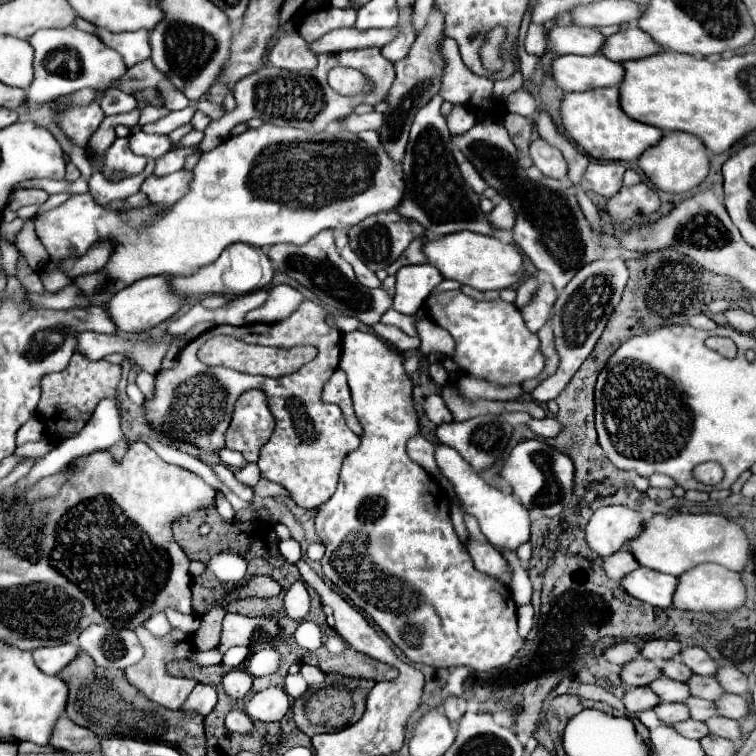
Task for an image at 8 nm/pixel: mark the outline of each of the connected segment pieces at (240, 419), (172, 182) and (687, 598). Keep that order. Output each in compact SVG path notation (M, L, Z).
M262 390L244 392L232 414L232 422L226 430L226 448L238 450L246 462L256 462L260 448L270 440L274 430L274 418L268 410Z
M182 168L180 172L156 178L156 176L148 176L142 184L142 192L148 194L148 200L152 206L158 208L160 216L162 212L166 212L176 200L180 200L184 196L184 192L188 192L188 184L192 182L192 172Z
M700 564L680 576L680 584L674 592L674 608L680 610L732 610L740 608L746 600L746 590L738 572L732 572L720 564Z

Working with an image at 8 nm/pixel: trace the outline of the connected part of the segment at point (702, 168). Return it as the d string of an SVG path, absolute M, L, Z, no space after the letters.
M664 132L664 140L660 140L660 144L656 144L656 148L648 148L648 152L644 152L644 156L640 156L638 160L638 168L646 174L646 178L664 192L688 192L692 188L696 188L700 182L704 182L704 178L708 176L708 150L704 148L704 144L686 132Z

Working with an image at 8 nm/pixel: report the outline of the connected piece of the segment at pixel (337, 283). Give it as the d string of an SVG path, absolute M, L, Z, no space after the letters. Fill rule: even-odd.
M332 230L320 232L304 246L296 246L296 244L270 246L268 256L276 268L280 268L290 278L298 280L308 290L312 290L326 310L332 310L340 316L354 316L354 318L362 320L364 324L376 324L382 318L382 314L392 306L392 294L386 288L376 288L376 290L372 290L372 296L370 296L370 290L366 290L362 284L358 284L352 266L340 256L340 252L334 244Z

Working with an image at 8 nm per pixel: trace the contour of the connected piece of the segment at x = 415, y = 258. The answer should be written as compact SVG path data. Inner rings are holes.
M428 234L428 236L422 236L422 238L418 238L418 240L414 240L414 242L402 252L402 256L388 268L388 274L396 274L402 266L408 266L408 264L424 264L426 258L424 258L424 254L422 254L422 242L428 240L428 238L430 238L430 234Z

